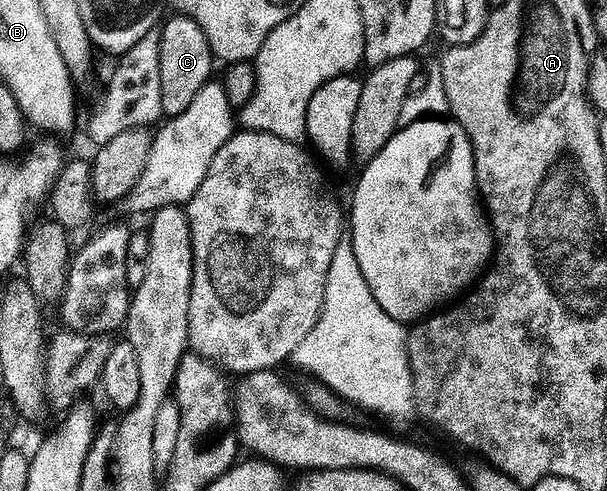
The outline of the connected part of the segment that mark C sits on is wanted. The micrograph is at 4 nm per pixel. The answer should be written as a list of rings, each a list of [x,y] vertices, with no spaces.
[[[172,16],[163,23],[162,33],[160,36],[160,63],[162,64],[162,108],[165,115],[169,119],[176,118],[182,112],[186,112],[186,108],[190,108],[190,104],[194,104],[194,100],[198,96],[198,92],[202,92],[202,88],[213,81],[212,62],[214,63],[214,55],[212,46],[208,42],[206,32],[202,32],[202,28],[192,18],[183,16]]]

